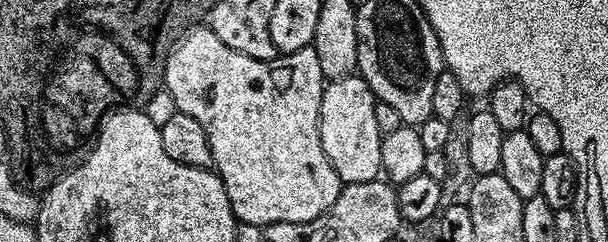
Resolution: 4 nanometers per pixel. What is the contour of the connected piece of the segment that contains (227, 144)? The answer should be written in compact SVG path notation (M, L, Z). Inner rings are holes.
M209 26L191 28L175 44L169 58L166 59L165 91L170 92L172 98L176 98L176 106L180 112L196 118L196 122L200 122L200 126L204 126L204 134L208 134L208 146L212 146L212 158L214 159L212 168L224 182L224 190L228 194L228 202L234 211L235 221L259 226L276 222L312 222L312 218L324 214L324 210L328 210L328 206L332 206L336 202L344 185L336 174L332 162L328 162L328 154L324 154L324 146L320 142L318 123L320 122L323 87L324 77L320 68L320 59L313 46L279 55L276 60L257 60L248 58L248 54L240 54L240 50L232 50L232 46L224 46L224 42L220 42L220 38L216 38L216 34Z

